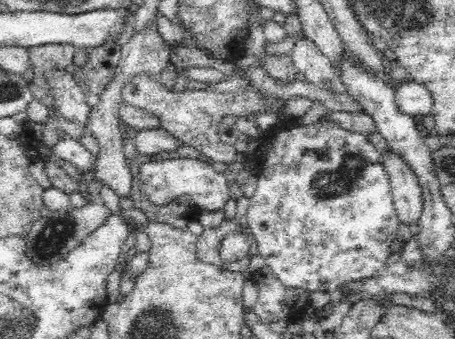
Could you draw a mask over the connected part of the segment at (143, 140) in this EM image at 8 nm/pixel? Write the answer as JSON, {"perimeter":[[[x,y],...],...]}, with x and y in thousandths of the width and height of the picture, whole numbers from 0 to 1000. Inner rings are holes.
{"perimeter":[[[360,378],[299,383],[299,445],[308,457],[376,457],[400,419]]]}

